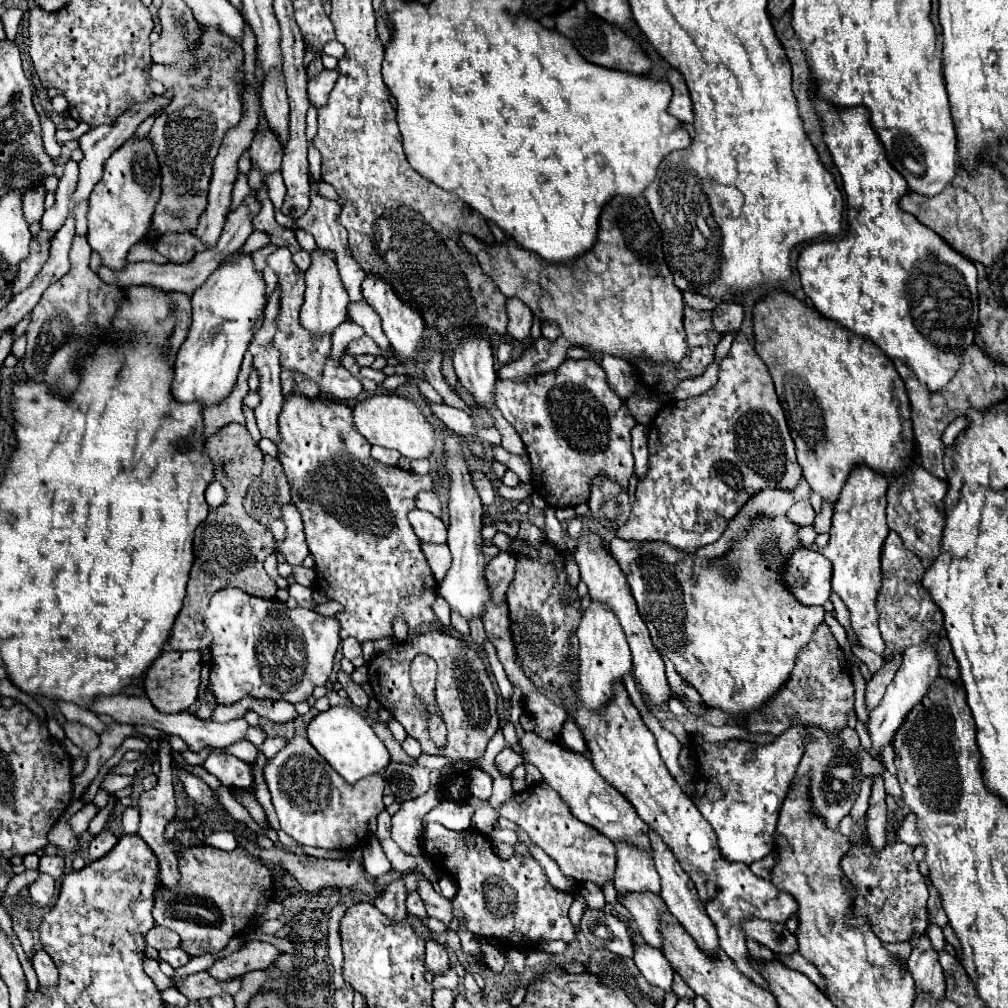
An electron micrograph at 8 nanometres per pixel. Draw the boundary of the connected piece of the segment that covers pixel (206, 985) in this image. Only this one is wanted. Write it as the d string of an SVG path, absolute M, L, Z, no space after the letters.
M200 971L200 973L188 975L178 985L178 991L184 993L190 1001L198 1001L198 999L216 997L220 993L234 995L236 991L240 991L240 987L242 987L242 977L234 977L232 981L216 981L214 977L210 977L208 971Z

